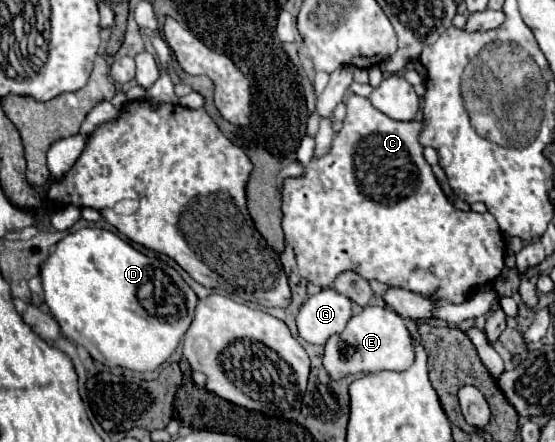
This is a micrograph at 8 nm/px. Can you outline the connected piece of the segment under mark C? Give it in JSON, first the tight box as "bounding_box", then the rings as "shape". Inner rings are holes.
{"bounding_box":[282,95,506,303],"shape":[[[350,95],[346,99],[346,117],[342,121],[342,129],[338,133],[334,133],[334,141],[332,147],[326,155],[322,157],[312,157],[312,161],[304,167],[304,175],[300,175],[298,179],[286,179],[284,181],[284,189],[282,189],[282,227],[284,227],[284,235],[286,241],[292,245],[294,253],[296,253],[296,261],[298,261],[298,271],[300,275],[318,285],[318,287],[330,287],[334,283],[334,279],[344,273],[344,271],[354,271],[364,279],[376,279],[380,283],[386,283],[388,287],[402,287],[414,293],[422,293],[422,295],[430,295],[436,297],[440,301],[450,301],[450,303],[464,303],[468,293],[474,291],[476,287],[486,285],[488,281],[494,281],[502,267],[504,267],[504,255],[506,255],[506,241],[502,239],[500,227],[496,223],[496,219],[490,213],[464,213],[460,209],[456,209],[444,195],[440,183],[436,181],[432,167],[426,163],[422,151],[424,147],[420,145],[418,137],[422,133],[422,127],[426,125],[424,119],[412,119],[412,121],[396,121],[390,119],[388,115],[384,115],[382,111],[378,111],[370,99],[366,97],[358,97],[358,95]]]}

